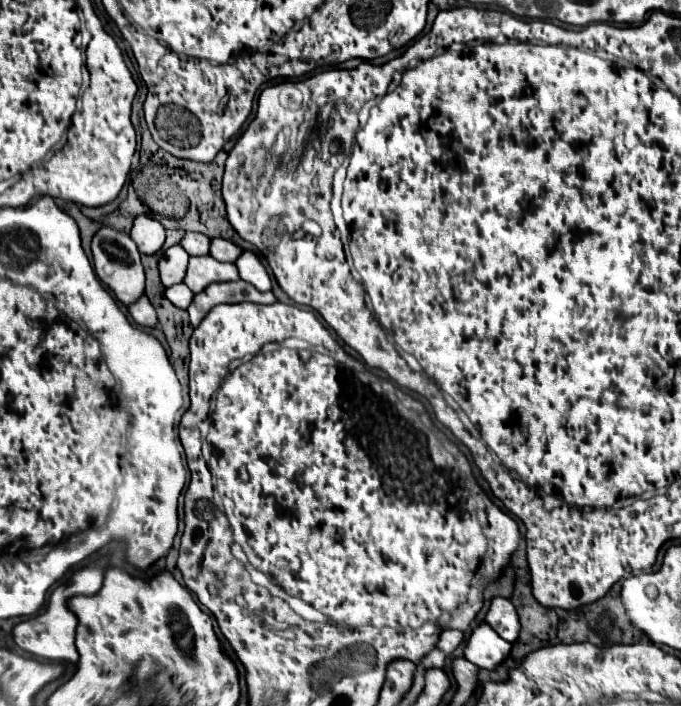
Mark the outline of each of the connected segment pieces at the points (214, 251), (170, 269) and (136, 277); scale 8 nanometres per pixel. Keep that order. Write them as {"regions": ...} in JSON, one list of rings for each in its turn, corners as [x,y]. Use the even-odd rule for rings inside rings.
{"regions":[[[[213,238],[211,240],[211,256],[219,262],[235,262],[237,256],[241,256],[241,248],[229,240],[223,240],[223,238]]],[[[171,246],[165,256],[159,262],[159,270],[161,270],[161,282],[169,288],[175,286],[179,282],[183,282],[185,278],[185,266],[189,262],[189,254],[185,252],[183,246]]],[[[103,226],[93,236],[91,250],[93,250],[93,266],[95,266],[97,276],[113,290],[117,300],[121,300],[125,306],[129,306],[137,298],[143,296],[143,292],[145,292],[145,270],[143,270],[143,264],[139,258],[139,250],[127,234]]]]}

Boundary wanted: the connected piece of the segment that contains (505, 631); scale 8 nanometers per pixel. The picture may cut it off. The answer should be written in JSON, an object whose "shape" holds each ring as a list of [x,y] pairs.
{"shape":[[[493,598],[485,620],[503,640],[507,640],[511,644],[517,640],[517,634],[521,634],[519,614],[517,614],[513,602],[507,598]]]}

